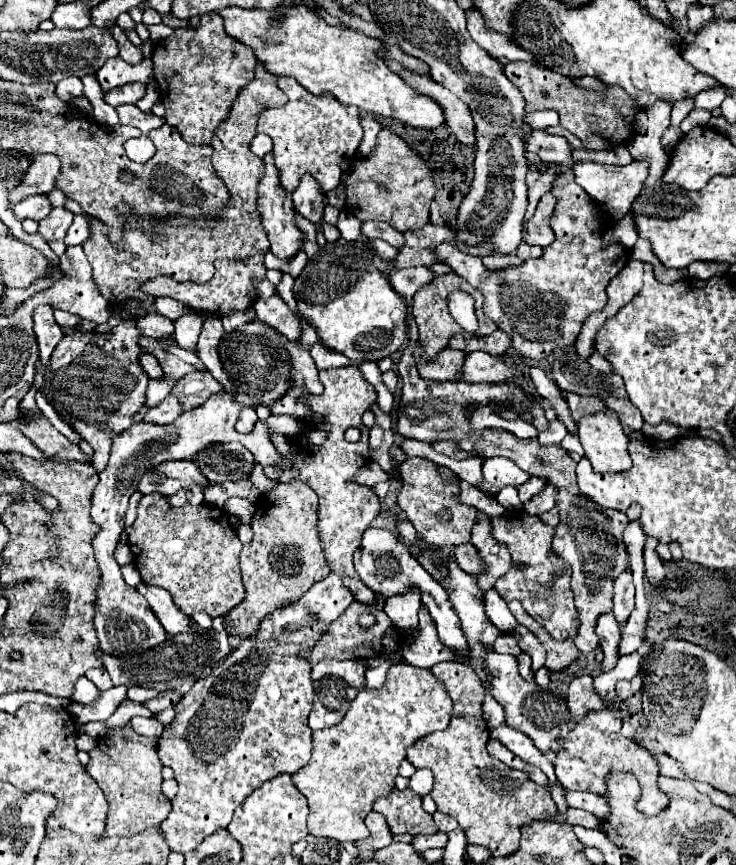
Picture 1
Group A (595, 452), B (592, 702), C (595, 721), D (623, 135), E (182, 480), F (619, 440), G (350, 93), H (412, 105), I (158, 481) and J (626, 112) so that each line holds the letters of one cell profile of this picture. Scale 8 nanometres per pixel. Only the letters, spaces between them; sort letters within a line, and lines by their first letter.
A F
B
C
D J
E I
G H

